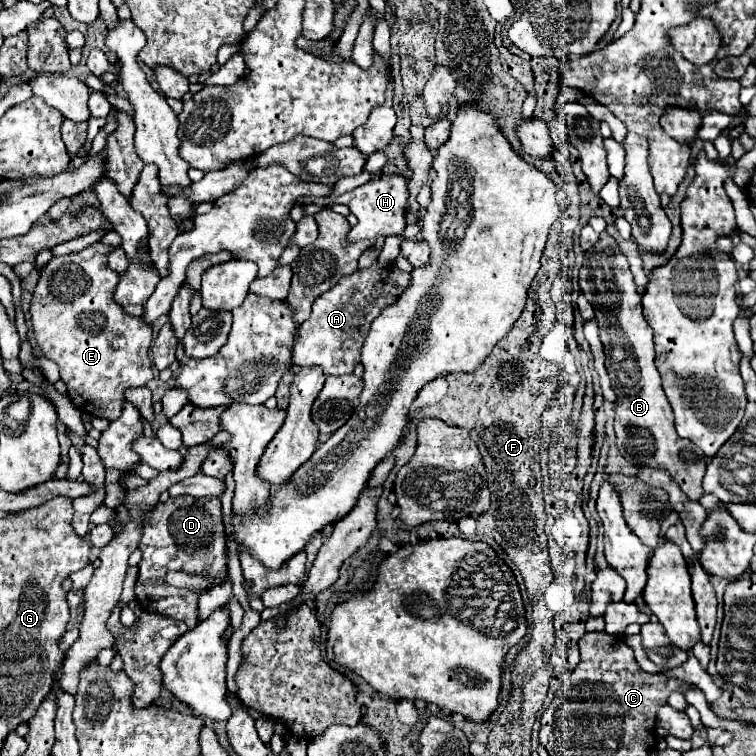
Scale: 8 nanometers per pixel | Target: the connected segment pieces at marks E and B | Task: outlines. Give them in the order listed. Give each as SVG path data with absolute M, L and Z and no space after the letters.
M102 241L88 245L86 249L62 257L52 257L50 263L40 271L38 285L32 297L32 329L46 359L52 359L60 367L60 377L68 387L70 401L92 417L104 417L114 421L122 413L124 389L142 387L152 379L150 363L150 343L152 327L140 319L124 313L124 309L114 301L114 291L120 281L120 275L108 267L108 253L112 245Z
M606 231L600 235L600 241L584 253L578 283L580 291L588 297L596 311L600 341L606 353L606 369L612 379L612 389L618 397L614 421L618 451L628 463L636 467L656 467L668 471L686 497L698 501L704 495L704 453L694 443L680 439L674 431L674 415L664 395L660 373L654 365L652 329L642 315L642 299L636 293L626 257L620 253L616 241Z

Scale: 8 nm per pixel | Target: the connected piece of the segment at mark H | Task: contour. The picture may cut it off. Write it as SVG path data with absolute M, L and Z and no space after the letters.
M380 175L378 179L372 179L340 197L302 197L296 204L314 203L320 206L344 204L350 207L350 211L356 215L358 223L350 229L348 239L362 241L362 239L376 239L378 235L400 235L406 227L406 209L408 209L408 177L404 175Z

